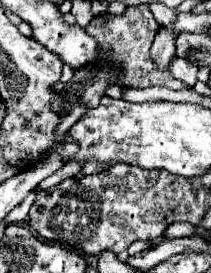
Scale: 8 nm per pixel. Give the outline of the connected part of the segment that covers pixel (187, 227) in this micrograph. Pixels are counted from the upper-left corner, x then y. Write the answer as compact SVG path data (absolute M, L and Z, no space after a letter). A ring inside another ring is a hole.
M178 222L169 225L165 232L167 236L191 236L194 234L194 226L187 222Z

